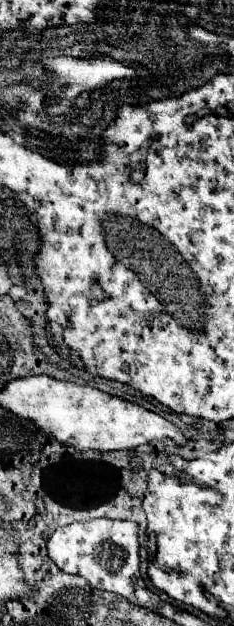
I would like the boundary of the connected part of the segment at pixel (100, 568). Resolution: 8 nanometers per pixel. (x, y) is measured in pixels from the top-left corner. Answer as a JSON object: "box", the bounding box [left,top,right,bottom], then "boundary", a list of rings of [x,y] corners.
{"box":[47,520,141,604],"boundary":[[[87,520],[73,522],[69,526],[57,528],[47,542],[49,558],[67,574],[83,576],[91,586],[99,590],[109,590],[121,594],[133,604],[139,604],[135,598],[135,588],[141,584],[139,574],[139,542],[137,542],[137,524],[127,520]]]}

